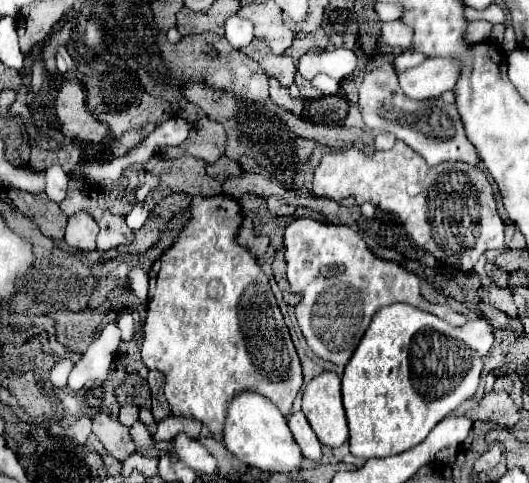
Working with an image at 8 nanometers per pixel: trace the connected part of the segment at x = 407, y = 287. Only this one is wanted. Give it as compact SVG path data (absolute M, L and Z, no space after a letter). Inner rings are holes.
M295 218L287 230L285 230L285 256L287 256L287 280L291 284L291 290L301 294L301 302L295 306L295 316L301 328L301 334L307 340L307 346L323 360L329 360L333 364L341 364L345 366L349 362L349 358L353 356L361 336L365 334L371 318L375 316L375 312L383 306L395 304L395 302L405 302L411 304L419 310L427 310L431 314L437 314L441 320L449 322L451 326L463 326L467 322L467 318L463 314L453 312L449 306L439 306L439 304L431 304L427 302L421 292L419 292L419 278L411 272L407 272L403 266L399 266L397 262L387 262L377 258L367 244L363 242L363 238L351 230L349 226L335 226L335 224L323 224L317 222L313 218ZM383 290L383 298L373 298L373 292L381 292Z

